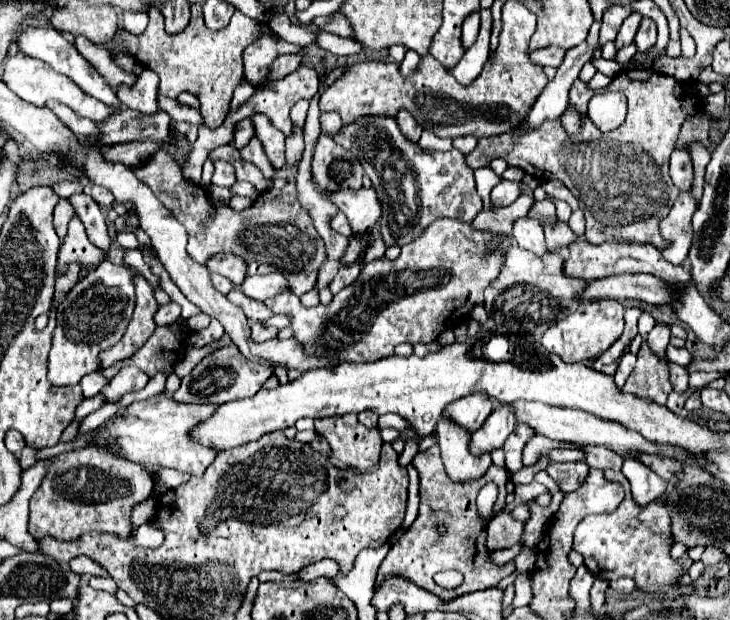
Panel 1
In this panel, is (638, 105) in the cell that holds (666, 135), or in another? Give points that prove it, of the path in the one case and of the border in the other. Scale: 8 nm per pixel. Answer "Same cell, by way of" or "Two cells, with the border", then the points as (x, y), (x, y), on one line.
Same cell, by way of (655, 116)

